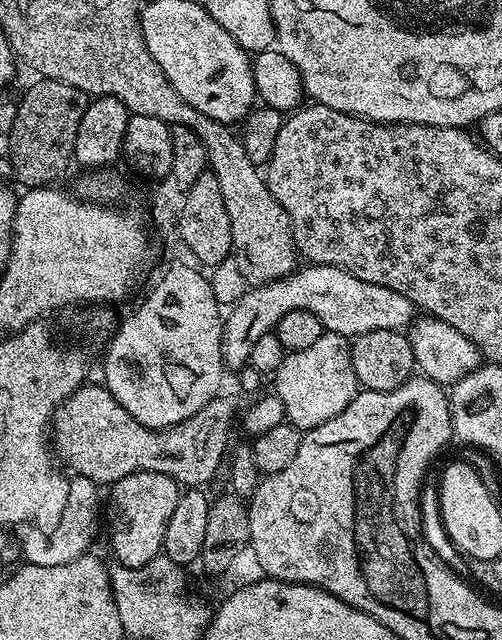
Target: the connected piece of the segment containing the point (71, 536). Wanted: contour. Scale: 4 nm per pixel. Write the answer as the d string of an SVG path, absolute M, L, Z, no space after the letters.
M75 474L69 478L66 504L57 519L54 530L44 531L35 524L27 524L22 530L20 553L23 560L34 565L64 565L87 554L102 523L102 499L98 495L99 486L89 478Z

